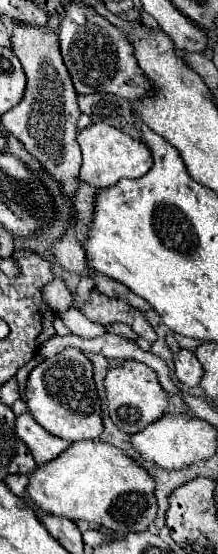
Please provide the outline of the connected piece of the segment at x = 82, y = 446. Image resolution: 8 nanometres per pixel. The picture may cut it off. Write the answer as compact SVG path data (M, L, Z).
M78 441L72 443L58 459L52 459L50 463L38 465L38 471L30 473L28 481L28 495L36 503L38 509L42 509L48 515L60 515L70 521L86 519L94 521L102 527L114 529L116 533L130 533L130 531L146 531L148 525L156 519L156 499L154 499L154 479L148 475L144 467L140 467L134 459L124 455L114 445L102 443L102 441Z

